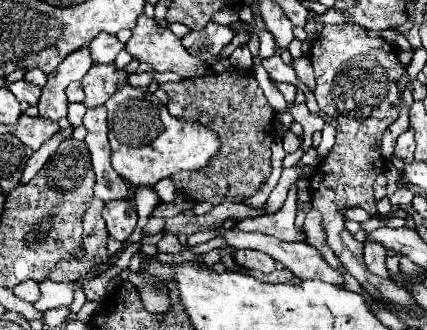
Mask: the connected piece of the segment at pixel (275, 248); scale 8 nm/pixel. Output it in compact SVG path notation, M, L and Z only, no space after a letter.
M220 230L220 236L234 250L250 248L250 250L260 250L260 252L272 256L274 260L278 260L280 264L284 264L284 268L292 270L294 276L298 276L302 280L314 280L314 278L318 278L318 280L328 282L328 284L334 284L334 286L344 286L344 276L338 270L334 270L316 248L312 248L306 242L292 242L290 244L290 242L282 242L282 240L274 238L274 236L262 234L262 232L240 232L240 230Z

